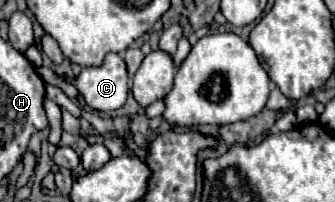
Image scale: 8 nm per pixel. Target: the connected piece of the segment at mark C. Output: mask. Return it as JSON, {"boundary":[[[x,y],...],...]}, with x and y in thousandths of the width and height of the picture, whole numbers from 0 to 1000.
{"boundary":[[[319,262],[296,332],[248,332],[218,421],[266,530],[290,550],[343,550],[373,520],[385,460],[373,302],[349,262]]]}

